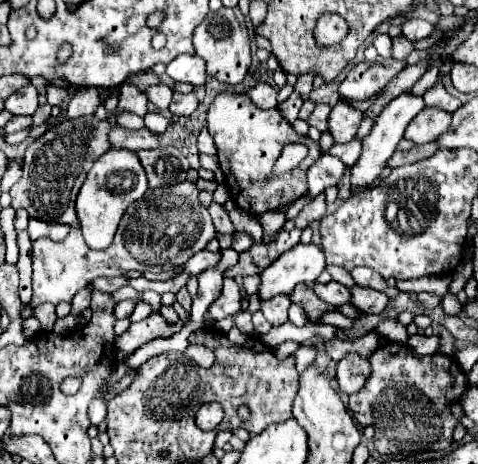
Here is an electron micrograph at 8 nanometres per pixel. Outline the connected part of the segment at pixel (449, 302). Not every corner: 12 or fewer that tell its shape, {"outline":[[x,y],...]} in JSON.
{"outline":[[452,292],[442,298],[446,314],[458,314],[462,304]]}

